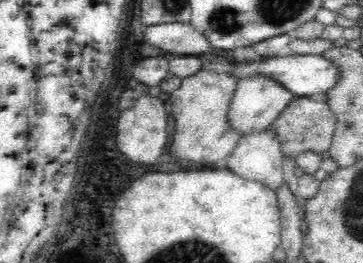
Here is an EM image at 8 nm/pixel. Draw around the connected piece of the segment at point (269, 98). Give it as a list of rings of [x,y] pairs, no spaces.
[[[268,75],[242,77],[238,80],[236,90],[234,90],[234,98],[228,111],[228,125],[232,125],[240,133],[240,136],[252,131],[267,129],[294,100],[294,97],[295,94]]]

